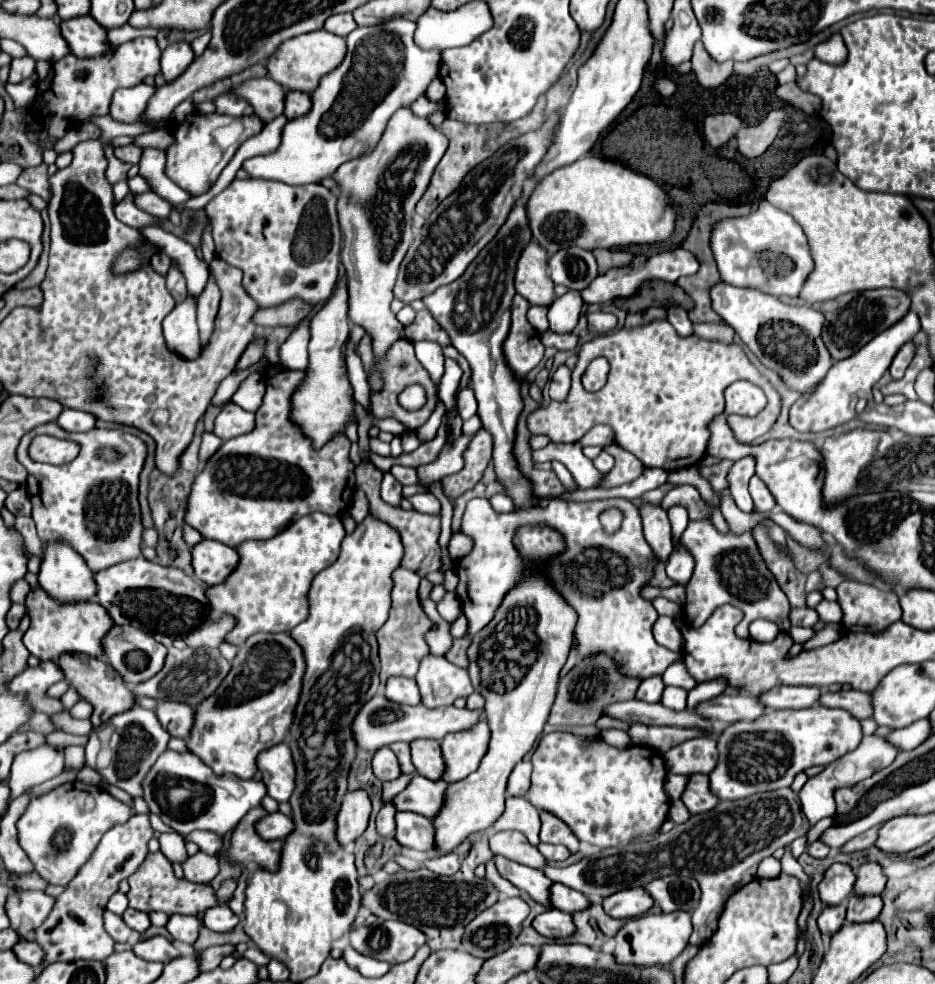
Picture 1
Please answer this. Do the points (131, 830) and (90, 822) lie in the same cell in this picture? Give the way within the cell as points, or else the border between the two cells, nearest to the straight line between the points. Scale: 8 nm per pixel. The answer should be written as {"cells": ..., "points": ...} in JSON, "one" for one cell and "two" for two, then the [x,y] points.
{"cells":"two","points":[[66,887],[78,874],[78,871],[90,860],[102,837],[117,824],[128,821],[134,813]]}

